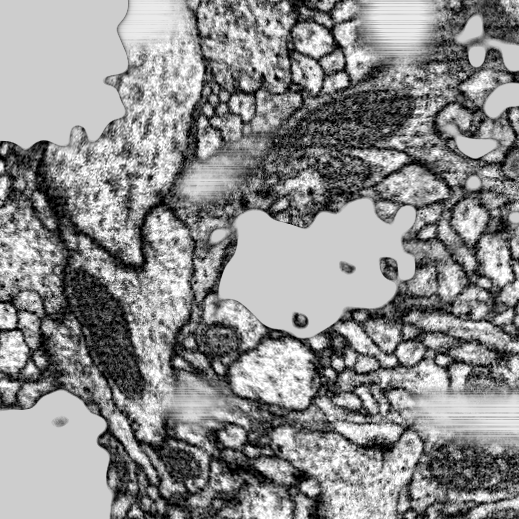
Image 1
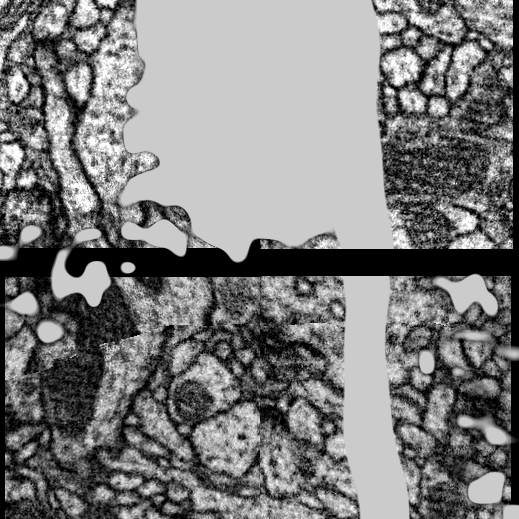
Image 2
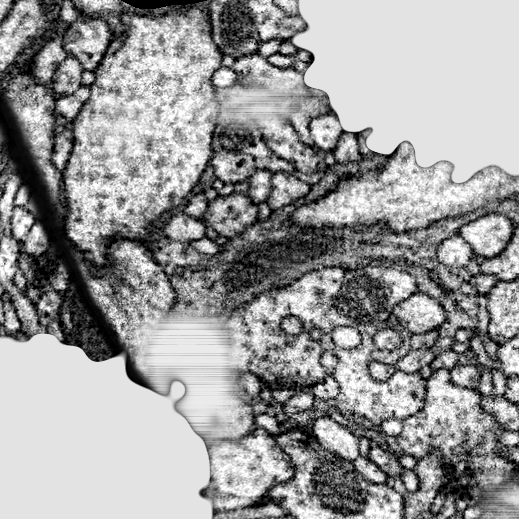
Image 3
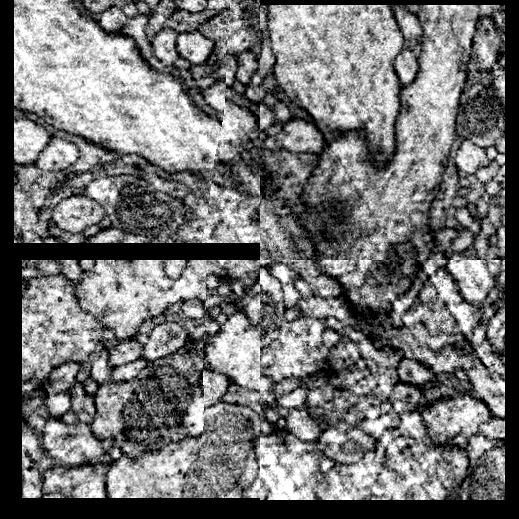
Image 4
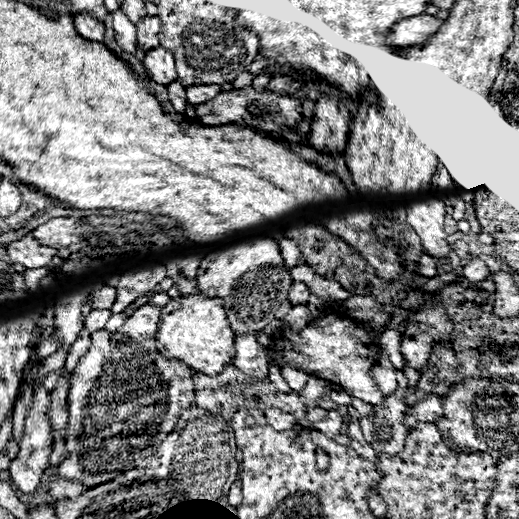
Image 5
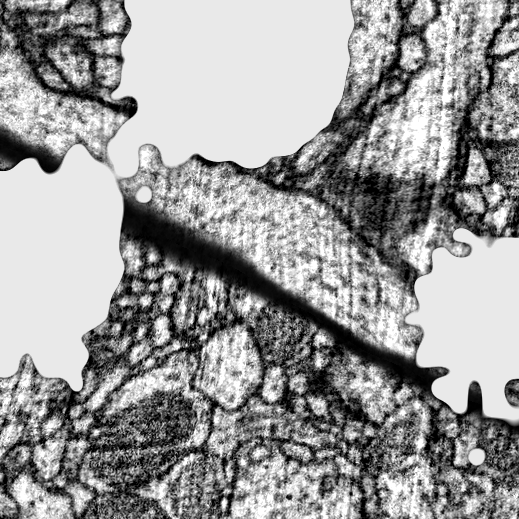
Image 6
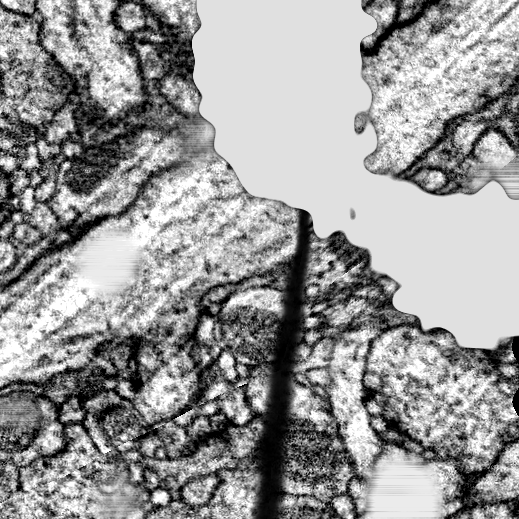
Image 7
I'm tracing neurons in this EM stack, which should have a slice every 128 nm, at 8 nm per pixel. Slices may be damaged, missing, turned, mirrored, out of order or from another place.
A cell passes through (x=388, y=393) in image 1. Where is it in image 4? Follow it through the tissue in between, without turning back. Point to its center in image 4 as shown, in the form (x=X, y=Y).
(x=76, y=449)

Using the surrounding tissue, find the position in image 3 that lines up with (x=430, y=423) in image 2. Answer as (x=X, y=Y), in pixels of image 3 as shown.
(x=416, y=460)

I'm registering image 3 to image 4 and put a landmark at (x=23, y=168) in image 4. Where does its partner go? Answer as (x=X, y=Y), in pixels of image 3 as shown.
(x=485, y=267)

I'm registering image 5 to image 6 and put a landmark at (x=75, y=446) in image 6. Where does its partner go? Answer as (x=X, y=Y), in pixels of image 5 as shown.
(x=57, y=443)

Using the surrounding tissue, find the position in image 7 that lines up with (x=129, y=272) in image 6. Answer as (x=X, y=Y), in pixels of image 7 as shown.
(x=335, y=300)

